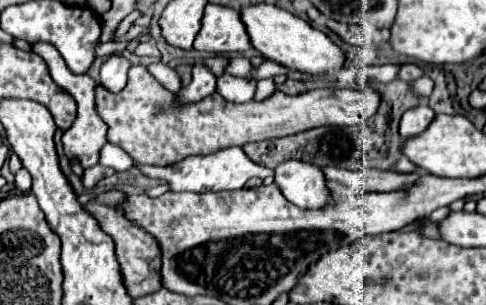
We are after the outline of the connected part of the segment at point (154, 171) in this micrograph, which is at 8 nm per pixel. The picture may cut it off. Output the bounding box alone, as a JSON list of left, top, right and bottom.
[136,146,272,192]

